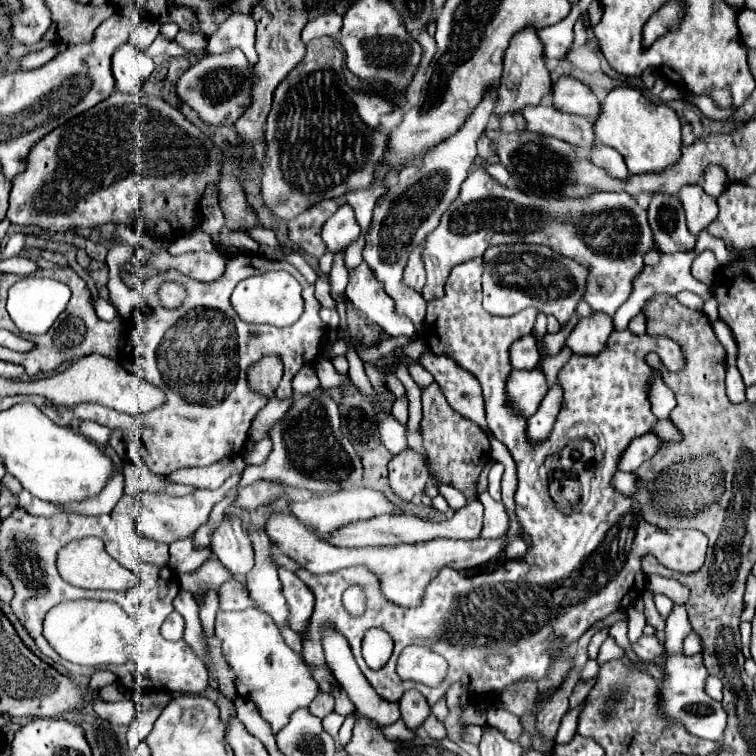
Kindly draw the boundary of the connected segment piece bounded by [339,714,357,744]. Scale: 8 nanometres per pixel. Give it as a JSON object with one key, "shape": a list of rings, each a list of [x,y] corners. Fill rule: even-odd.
{"shape":[[[355,714],[345,716],[345,722],[343,722],[341,730],[339,730],[339,740],[341,740],[341,744],[347,744],[347,742],[351,740],[351,728],[353,728],[355,720],[357,720],[357,716],[355,716]]]}

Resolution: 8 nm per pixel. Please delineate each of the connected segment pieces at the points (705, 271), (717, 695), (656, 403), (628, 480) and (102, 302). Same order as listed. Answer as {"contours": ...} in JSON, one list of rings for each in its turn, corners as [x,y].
{"contours":[[[[703,250],[701,254],[697,254],[693,260],[693,266],[691,266],[691,274],[699,282],[705,282],[705,284],[713,284],[717,270],[719,270],[719,264],[711,250]]],[[[709,676],[709,680],[707,680],[707,694],[711,698],[715,698],[715,700],[721,700],[721,696],[723,696],[723,684],[721,684],[721,680],[717,680],[715,676]]],[[[653,376],[653,380],[649,382],[649,402],[657,418],[669,420],[669,412],[675,408],[675,396],[661,380],[661,376]]],[[[617,472],[611,480],[611,486],[615,492],[629,496],[633,494],[633,488],[635,488],[635,476],[631,472]]],[[[91,296],[91,304],[93,304],[93,308],[95,308],[97,316],[99,316],[99,318],[103,318],[103,320],[113,320],[113,316],[117,316],[115,306],[113,306],[113,304],[109,304],[103,296],[97,296],[97,298],[93,298],[93,296]]]]}

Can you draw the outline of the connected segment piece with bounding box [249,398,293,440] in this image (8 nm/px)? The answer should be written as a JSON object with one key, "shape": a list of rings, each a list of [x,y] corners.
{"shape":[[[293,398],[289,400],[269,400],[269,404],[265,404],[265,408],[255,416],[249,434],[253,440],[261,440],[267,436],[267,430],[285,416],[285,412],[289,410],[289,406],[293,404]]]}

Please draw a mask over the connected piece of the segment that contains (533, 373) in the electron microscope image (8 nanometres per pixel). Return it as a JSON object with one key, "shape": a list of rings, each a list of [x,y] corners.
{"shape":[[[539,368],[533,370],[513,370],[505,384],[509,402],[513,410],[521,416],[531,416],[537,412],[543,396],[547,394],[545,374]]]}

